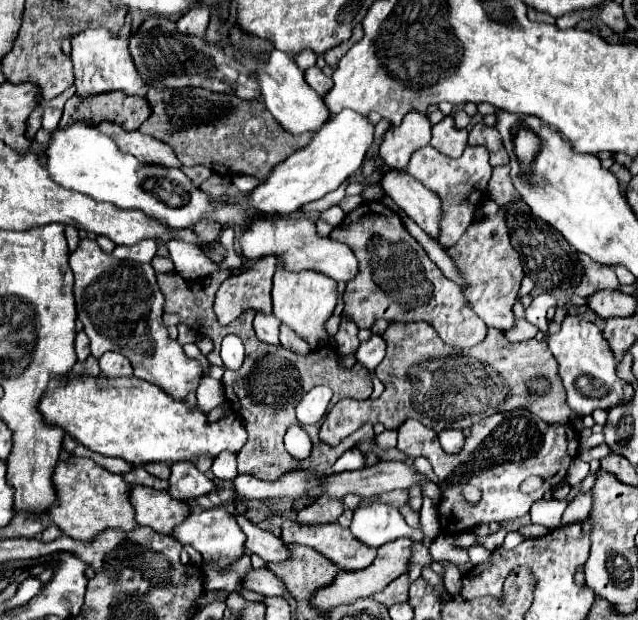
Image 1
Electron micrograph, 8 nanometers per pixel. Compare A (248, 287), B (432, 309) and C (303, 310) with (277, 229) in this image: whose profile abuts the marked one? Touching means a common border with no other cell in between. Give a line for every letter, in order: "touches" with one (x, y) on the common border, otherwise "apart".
A: touches (266, 255)
B: touches (353, 254)
C: touches (305, 269)

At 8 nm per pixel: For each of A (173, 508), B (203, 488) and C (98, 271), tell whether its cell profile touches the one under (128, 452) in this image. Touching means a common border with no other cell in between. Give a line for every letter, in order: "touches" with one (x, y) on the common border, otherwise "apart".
A: apart
B: touches (182, 461)
C: touches (159, 387)

